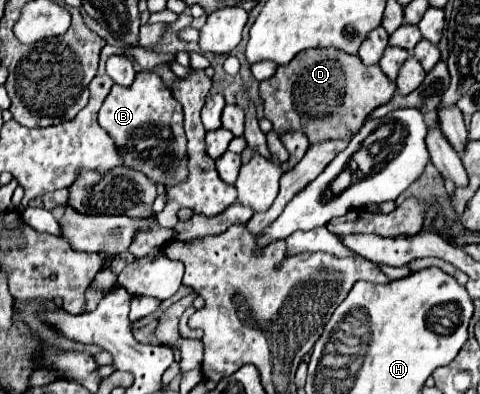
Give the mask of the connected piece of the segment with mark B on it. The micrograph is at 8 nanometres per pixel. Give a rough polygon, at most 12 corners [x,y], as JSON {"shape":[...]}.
{"shape":[[160,75],[112,85],[98,123],[124,167],[188,179],[184,109]]}

